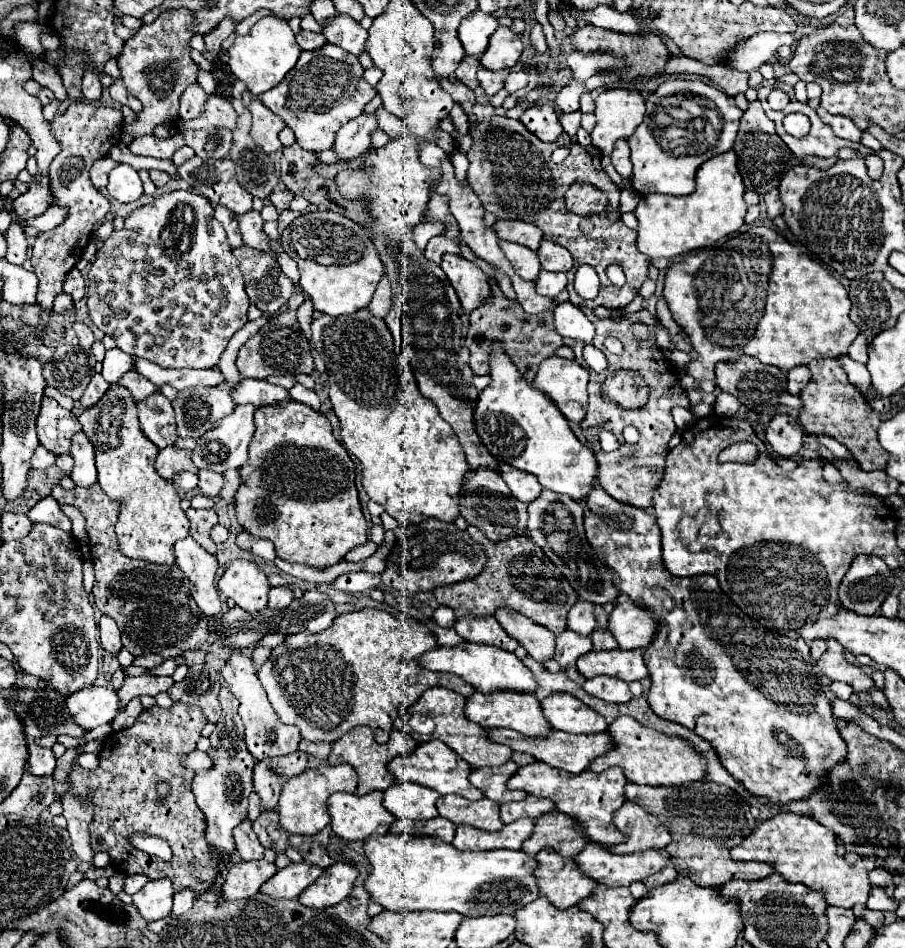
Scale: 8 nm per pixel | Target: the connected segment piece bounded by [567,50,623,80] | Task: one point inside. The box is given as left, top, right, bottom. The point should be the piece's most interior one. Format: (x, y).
(583, 66)

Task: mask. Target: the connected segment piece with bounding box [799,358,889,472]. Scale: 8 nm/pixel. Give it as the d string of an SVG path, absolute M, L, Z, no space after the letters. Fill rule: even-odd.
M835 358L825 360L813 360L809 364L811 368L811 380L801 390L799 398L803 402L803 408L799 410L799 424L805 432L811 434L827 434L835 438L837 442L845 444L853 458L857 460L861 470L883 470L887 466L887 450L877 440L877 428L881 422L885 422L885 414L875 412L865 396L847 380L845 370L839 366Z

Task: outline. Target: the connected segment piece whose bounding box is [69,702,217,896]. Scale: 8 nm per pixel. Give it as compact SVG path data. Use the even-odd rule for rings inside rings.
M175 702L171 708L155 704L151 710L143 710L131 728L113 732L105 738L95 770L84 770L75 764L69 776L73 792L95 804L95 818L91 824L91 844L95 852L103 850L111 854L115 868L123 874L147 874L151 880L169 876L175 892L193 888L197 896L207 892L215 880L217 858L213 858L205 844L205 816L197 808L191 792L195 772L185 768L181 760L197 748L205 724L205 714L193 704ZM159 782L169 784L169 796L161 802L157 800ZM137 832L167 840L173 850L173 860L163 862L157 856L133 848L129 836Z

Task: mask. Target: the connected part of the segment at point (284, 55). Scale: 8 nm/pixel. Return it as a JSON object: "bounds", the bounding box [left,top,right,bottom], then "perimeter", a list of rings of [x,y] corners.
{"bounds":[229,16,301,96],"perimeter":[[[267,16],[267,18],[261,18],[247,36],[235,38],[233,46],[229,48],[229,68],[239,80],[247,84],[249,92],[259,96],[271,90],[273,86],[277,86],[285,78],[285,74],[297,64],[299,54],[301,54],[301,48],[297,48],[295,34],[289,28],[289,24],[283,18]]]}

